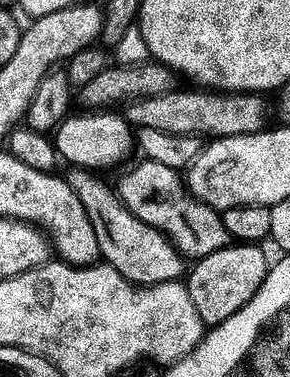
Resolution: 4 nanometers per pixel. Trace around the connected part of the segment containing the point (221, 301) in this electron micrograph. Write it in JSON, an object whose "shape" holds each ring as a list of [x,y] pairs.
{"shape":[[[230,245],[215,252],[212,260],[219,261],[219,273],[207,275],[203,279],[203,297],[207,300],[205,302],[197,287],[201,281],[200,273],[193,270],[188,272],[187,283],[191,301],[198,303],[199,317],[205,322],[206,328],[212,329],[223,325],[231,317],[235,317],[235,313],[239,313],[239,309],[243,309],[249,304],[255,297],[255,293],[259,293],[259,289],[264,285],[271,270],[271,262],[269,263],[263,248],[264,246],[261,245]]]}

